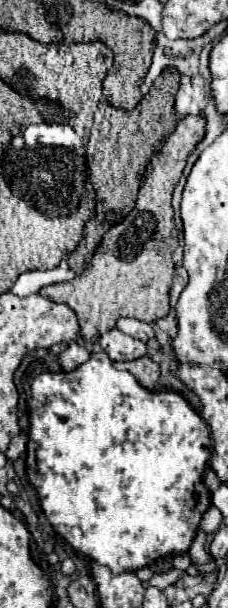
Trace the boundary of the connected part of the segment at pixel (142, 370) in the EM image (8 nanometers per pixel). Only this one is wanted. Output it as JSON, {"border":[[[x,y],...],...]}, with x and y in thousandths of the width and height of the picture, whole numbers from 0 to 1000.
{"border":[[[614,587],[614,590],[588,590],[588,594],[553,594],[553,597],[500,597],[509,607],[544,607],[544,610],[570,610],[596,627],[640,637],[640,640],[684,640],[693,633],[693,623],[702,623],[702,604],[693,597],[675,597],[658,587]]]}

